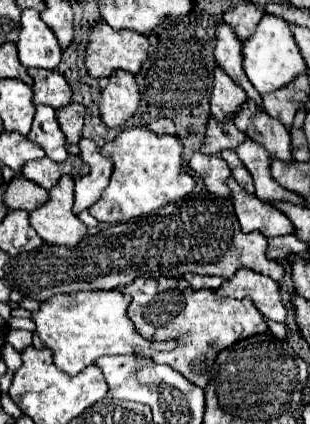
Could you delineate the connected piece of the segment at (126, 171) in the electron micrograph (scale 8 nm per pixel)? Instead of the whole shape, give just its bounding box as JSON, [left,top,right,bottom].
[89,126,195,224]

